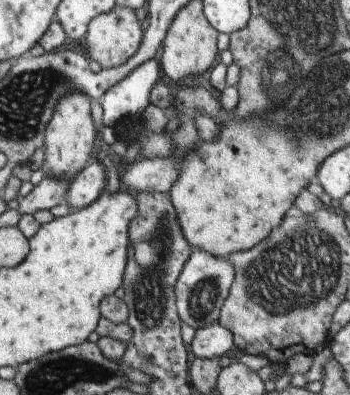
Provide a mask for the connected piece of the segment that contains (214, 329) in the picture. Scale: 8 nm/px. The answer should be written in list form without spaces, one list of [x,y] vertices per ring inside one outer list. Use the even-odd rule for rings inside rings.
[[[219,323],[206,325],[196,330],[191,350],[196,358],[219,359],[222,355],[234,351],[232,333]]]

